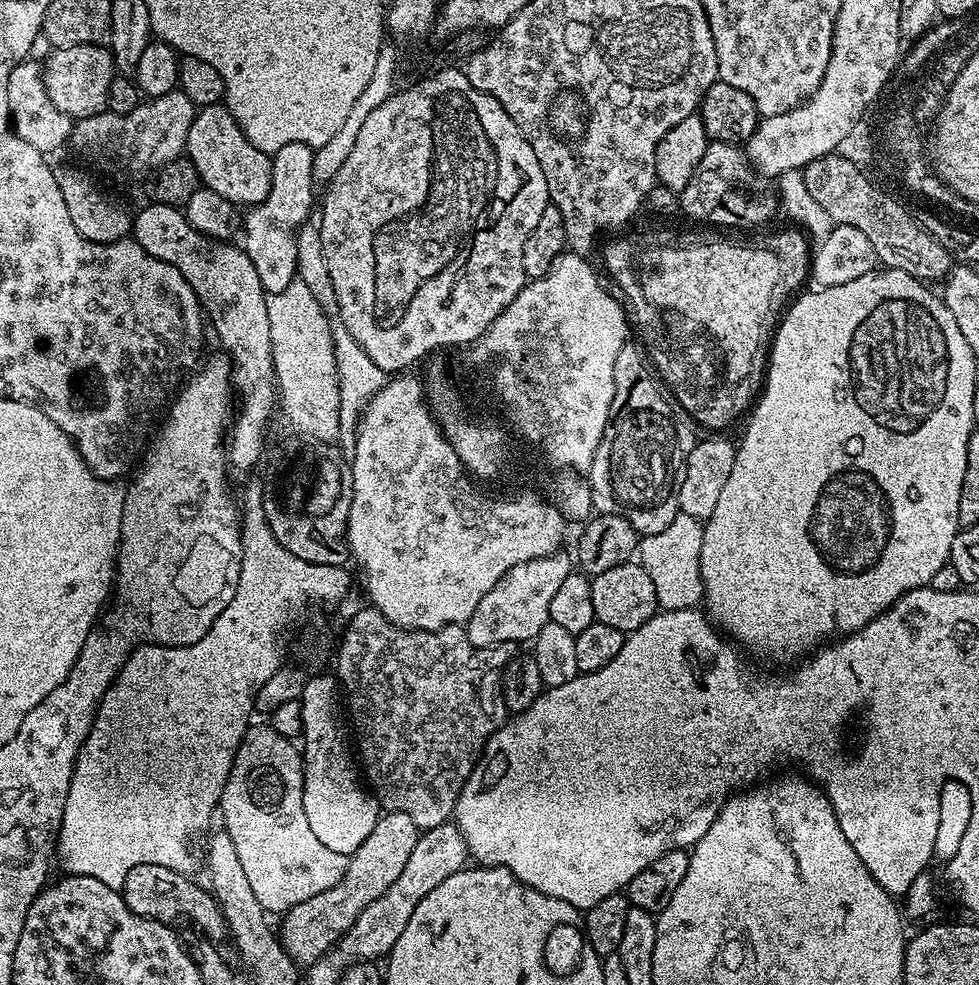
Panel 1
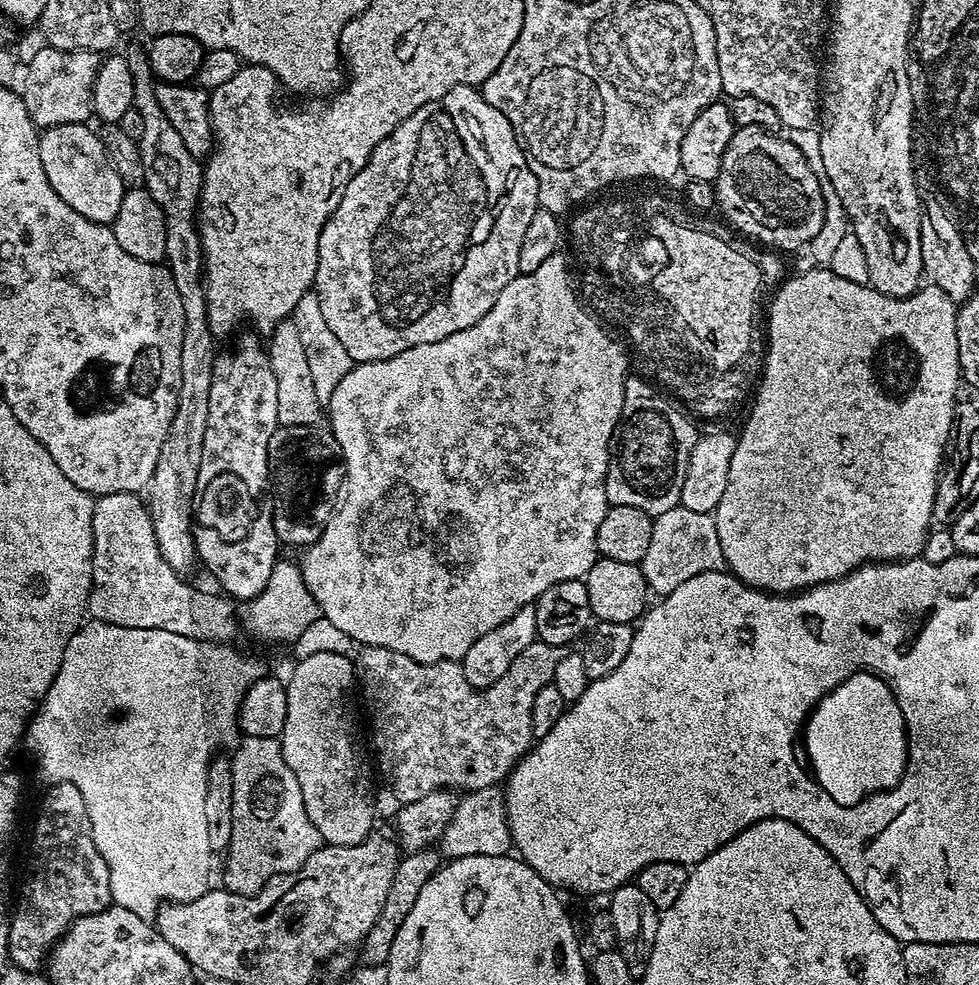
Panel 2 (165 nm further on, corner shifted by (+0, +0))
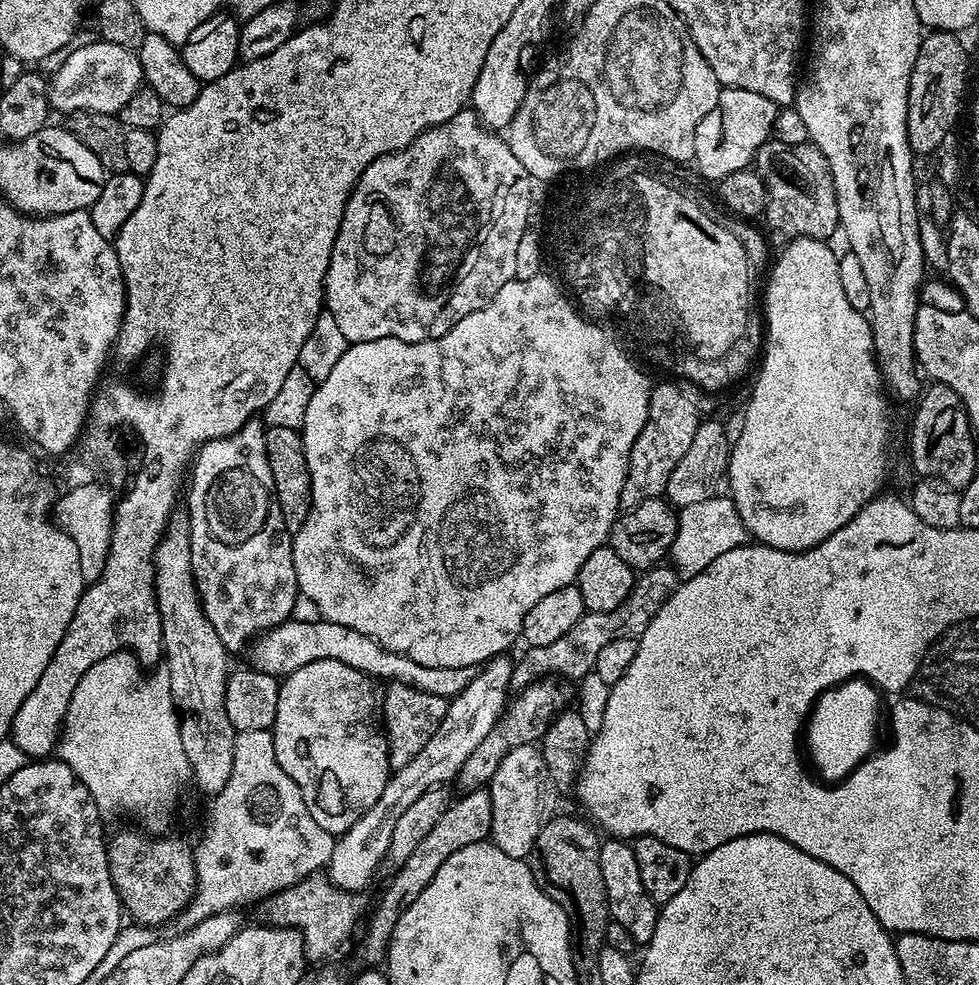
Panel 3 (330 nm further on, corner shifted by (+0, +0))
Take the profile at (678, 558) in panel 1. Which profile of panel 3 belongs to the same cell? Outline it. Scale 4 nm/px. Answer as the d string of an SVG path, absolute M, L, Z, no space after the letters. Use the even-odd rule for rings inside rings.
M717 494L706 498L706 502L694 502L694 506L679 509L676 517L676 533L670 553L671 567L681 577L687 578L706 570L714 558L749 543L750 534L734 506L731 495Z

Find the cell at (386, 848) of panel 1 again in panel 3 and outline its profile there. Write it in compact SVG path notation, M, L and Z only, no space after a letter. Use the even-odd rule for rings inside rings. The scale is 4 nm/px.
M540 678L535 684L519 689L511 697L510 707L502 713L494 730L490 730L490 734L482 738L482 746L478 746L478 750L474 750L470 758L466 758L462 770L456 775L455 783L460 784L461 793L467 794L487 786L494 778L494 770L498 770L502 758L506 758L510 750L523 744L536 744L543 737L556 713L565 707L564 699L567 698L568 692L560 684L563 683L556 678Z

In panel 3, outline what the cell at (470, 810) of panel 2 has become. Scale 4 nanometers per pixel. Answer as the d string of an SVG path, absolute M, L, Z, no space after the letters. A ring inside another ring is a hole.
M523 744L510 750L510 754L502 758L498 770L494 770L494 778L486 787L492 811L491 843L498 845L502 854L510 854L510 858L527 860L532 855L532 847L542 826L546 826L546 822L550 822L558 812L558 793L539 747Z

